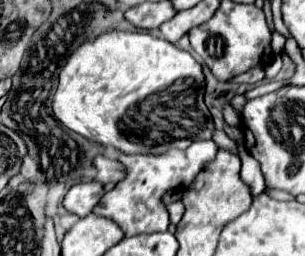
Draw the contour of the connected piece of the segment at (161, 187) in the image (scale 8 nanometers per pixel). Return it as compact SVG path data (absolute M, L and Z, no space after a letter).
M203 140L191 144L187 150L169 150L167 154L121 154L119 162L125 168L125 178L115 184L113 190L105 192L99 204L93 208L95 214L113 220L125 236L135 234L151 234L165 232L169 228L169 212L163 202L163 196L175 190L185 190L193 184L197 174L205 168L205 164L215 158L219 146L213 140Z

